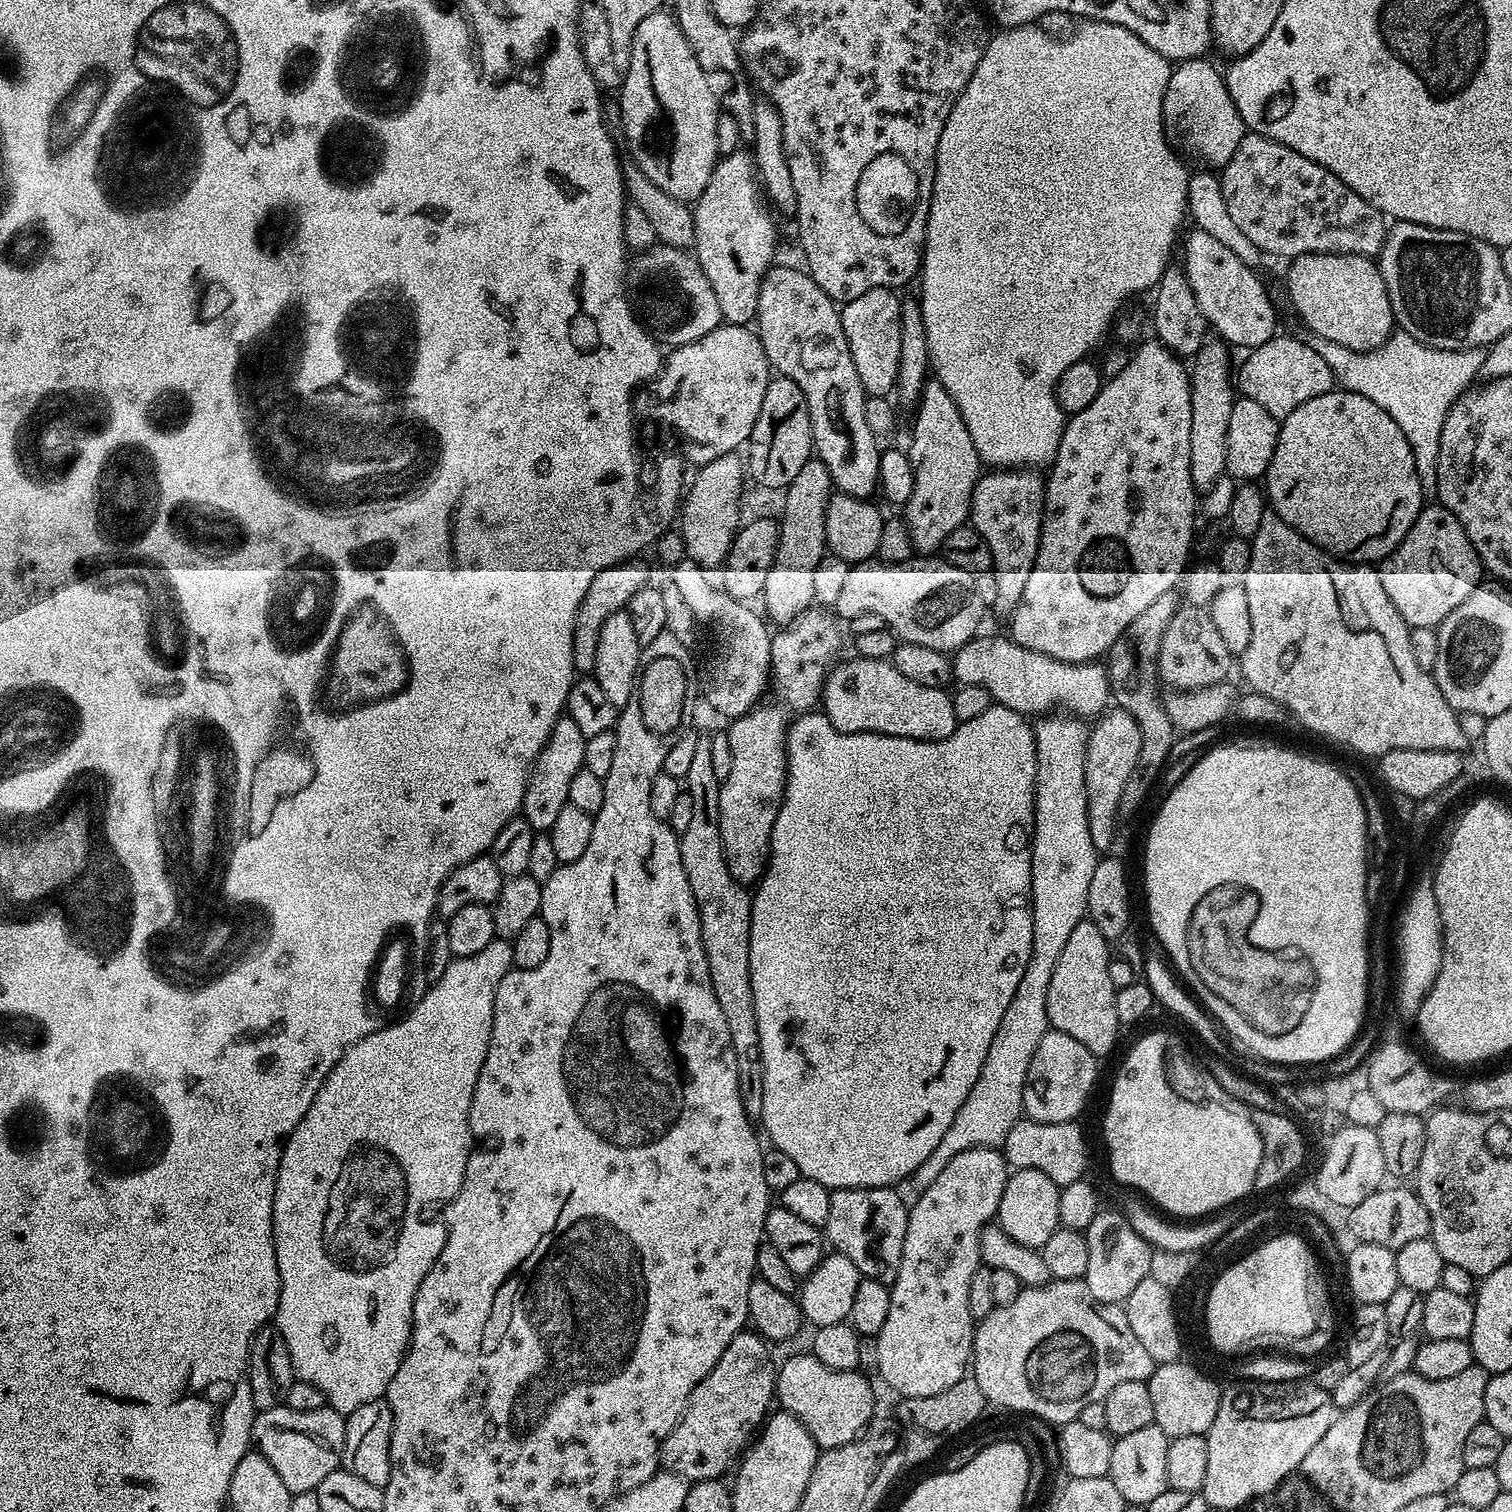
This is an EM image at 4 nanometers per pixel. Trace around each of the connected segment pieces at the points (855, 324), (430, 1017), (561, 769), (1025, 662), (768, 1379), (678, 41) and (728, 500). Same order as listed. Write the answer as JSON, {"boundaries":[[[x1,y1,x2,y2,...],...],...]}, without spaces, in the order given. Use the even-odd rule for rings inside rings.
{"boundaries":[[[868,286,857,292,860,293,848,305,840,308,840,321,850,346,850,358,854,358,854,370,858,370,865,393,868,396,888,396,896,388,898,362,902,354,901,297,891,288]],[[499,938,492,940,490,946,486,946,486,950,478,954,457,956,451,960,442,978,435,980,424,995,417,999,411,1012,387,1028,366,1034,366,1038,354,1042,354,1046,344,1051,334,1070,322,1082,318,1094,314,1094,310,1110,306,1110,302,1122,298,1122,298,1126,289,1134,280,1149,272,1215,272,1241,280,1271,280,1301,276,1307,274,1327,282,1334,282,1338,286,1338,286,1350,290,1350,290,1362,296,1371,296,1379,318,1386,327,1407,345,1418,358,1410,358,1406,366,1406,366,1402,379,1400,387,1393,390,1378,398,1374,398,1366,408,1350,408,1341,412,1338,412,1307,418,1294,418,1286,422,1286,422,1278,426,1278,430,1266,434,1266,438,1254,442,1254,442,1246,448,1233,447,1227,435,1228,434,1225,427,1224,420,1215,424,1208,438,1203,439,1200,453,1200,462,1186,468,1154,474,1144,468,1121,470,1102,474,1098,474,1086,478,1082,478,1074,482,1070,482,1062,486,1058,490,1042,494,994,498,990,498,982,502,982,502,978,506,978,506,974,513,967,512,945]],[[561,715,546,746,540,751,535,764,532,765,524,795,522,819,530,822,530,826,535,828,537,833,547,833,557,821,562,806,569,803,570,782,573,781,574,774,578,774,578,770,584,767,584,755,587,748,585,741,586,737,582,734,582,730,578,730,578,725,573,722,571,716]],[[977,634,970,642,957,648,952,660,952,675,957,685,969,684,982,686,982,690,990,690,993,701,999,707,1021,712,1025,718,1036,718,1041,714,1052,714,1059,710,1077,718,1096,718,1109,707,1110,689,1105,665,1100,662,1085,662,1082,664,1066,664,1055,660,1046,654,1038,654,1038,650,1030,650,1026,646,1018,646,1007,635,984,636]],[[745,1330,738,1333,726,1350,722,1350,722,1358,718,1358,714,1370,710,1370,710,1374,698,1382,683,1416,664,1439,664,1445,660,1448,660,1463,667,1471,678,1474,686,1481,695,1482,723,1477,723,1472,733,1467,734,1461,749,1447,754,1433,763,1425,773,1407,771,1404,774,1404,778,1368,775,1363,772,1365,772,1356,767,1347,769,1345,763,1336]],[[671,11,651,12,638,22,632,39,630,70,618,96,620,124,632,151,631,159,670,198,695,202,706,190,721,157,715,131,722,109],[660,140,672,144,672,148,660,148]],[[729,454,714,458,714,462,699,465,696,477,691,477,686,491,682,496,682,503,678,509,678,528,684,539,687,559,695,564,712,570,712,567,723,565,724,559,736,537,736,530,741,523,740,491,746,484,746,464,739,455]]]}

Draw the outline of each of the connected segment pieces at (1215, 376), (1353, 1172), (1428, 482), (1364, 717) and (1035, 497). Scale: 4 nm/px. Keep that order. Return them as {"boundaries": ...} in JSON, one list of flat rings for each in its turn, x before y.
{"boundaries":[[[1219,338,1205,339,1190,368,1192,382,1192,429,1190,430,1190,474,1197,490,1206,490,1226,472,1226,430,1234,403,1234,368,1228,365,1229,345]],[[1345,1123,1338,1134,1327,1137,1326,1143,1328,1145,1324,1148,1314,1185,1330,1202,1340,1208,1353,1208,1362,1202,1362,1198,1370,1198,1370,1194,1374,1194,1385,1183,1386,1173,1376,1129]],[[1403,330,1393,331,1381,348,1369,352,1355,352,1309,331,1303,333,1302,339,1308,343,1310,350,1318,350,1341,389,1370,398,1370,402,1382,406,1382,410,1398,422,1402,434,1406,434,1406,442,1410,442,1414,450,1414,466,1418,470,1422,490,1425,494,1435,493,1438,446,1442,442,1446,414,1452,409,1452,403,1473,387,1472,379,1480,376,1485,349,1431,348]],[[1266,514,1262,518,1262,523,1258,526,1258,534,1250,538,1252,553,1248,568,1244,571,1242,583,1246,590,1246,603,1250,605,1250,643,1246,650,1239,653,1238,672,1244,675,1247,687,1258,694,1266,694,1266,698,1274,698,1284,707,1285,713,1292,716,1304,728,1309,728,1316,736,1325,736,1328,740,1333,740,1336,744,1345,744,1348,748,1353,748,1356,752,1361,752,1364,756,1379,758,1385,756,1387,752,1398,750,1450,750,1451,752,1467,753,1470,742,1466,734,1462,734,1460,717,1452,709,1450,702,1442,698,1442,690,1438,690,1438,682,1431,672,1422,670,1418,666,1410,647,1410,634,1412,629,1394,610,1394,602,1390,602,1386,589,1382,586,1382,578,1375,567,1364,562,1345,562,1335,556,1328,555,1324,549,1309,542,1305,536,1298,534,1282,518,1275,514]],[[988,470,974,486,970,524,990,546,991,571,996,573,998,585,998,598,990,605,991,615,993,612,1010,618,1022,602,1022,590,1026,590,1040,545,1045,483,1045,477,1036,470]]]}

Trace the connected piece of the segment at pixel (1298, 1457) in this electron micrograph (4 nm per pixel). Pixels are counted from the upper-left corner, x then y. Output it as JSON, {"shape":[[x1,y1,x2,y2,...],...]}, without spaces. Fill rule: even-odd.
{"shape":[[1237,1382,1225,1387,1220,1394,1218,1414,1206,1433,1210,1446,1210,1463,1206,1465,1204,1497,1209,1509,1243,1509,1245,1504,1272,1492,1283,1480,1288,1479,1299,1469,1300,1463,1314,1450,1315,1444,1322,1439,1322,1434,1330,1430,1332,1421,1338,1415,1338,1409,1332,1403,1332,1393,1325,1388,1308,1388,1305,1392,1296,1392,1293,1396,1267,1396,1260,1392,1261,1385,1255,1382]]}

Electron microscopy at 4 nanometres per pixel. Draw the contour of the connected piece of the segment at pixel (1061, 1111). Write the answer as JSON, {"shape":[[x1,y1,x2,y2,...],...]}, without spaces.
{"shape":[[1055,1030,1048,1031,1038,1042,1034,1058,1030,1058,1030,1070,1026,1070,1024,1083,1023,1115,1034,1122,1075,1121,1076,1115,1088,1104,1088,1095,1096,1084,1097,1057,1082,1042]]}

